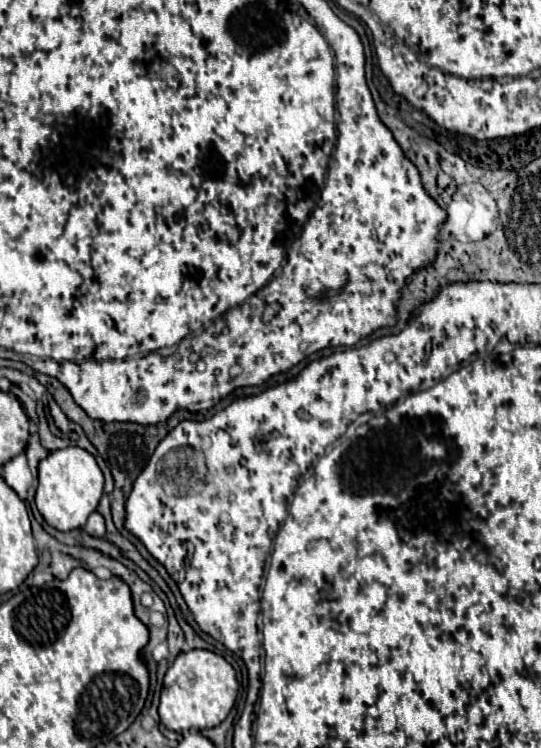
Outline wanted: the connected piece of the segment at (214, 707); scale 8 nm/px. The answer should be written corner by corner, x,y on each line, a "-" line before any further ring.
209,650
181,652
165,674
159,716
161,722
175,732
183,732
189,728
199,730
213,728
227,718
237,700
237,694
239,694
237,672
223,656
217,656

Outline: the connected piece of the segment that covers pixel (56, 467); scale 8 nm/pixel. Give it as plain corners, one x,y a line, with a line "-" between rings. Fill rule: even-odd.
69,446
63,450
51,452
37,466
39,484
35,494
35,504
45,522
57,530
75,530
83,528
89,514
97,508
103,496
103,472
97,466
93,454
79,446

